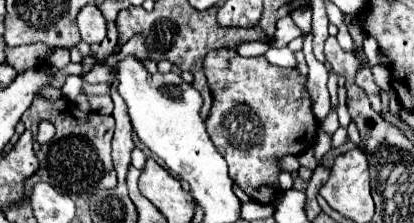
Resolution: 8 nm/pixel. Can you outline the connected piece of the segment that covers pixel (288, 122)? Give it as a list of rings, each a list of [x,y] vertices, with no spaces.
[[[213,50],[203,60],[203,72],[213,92],[213,108],[207,116],[207,132],[229,164],[233,182],[259,204],[271,204],[279,190],[279,162],[283,156],[299,156],[315,144],[319,122],[313,114],[313,102],[307,92],[307,80],[289,68],[269,64],[265,56],[243,58],[235,50]]]

